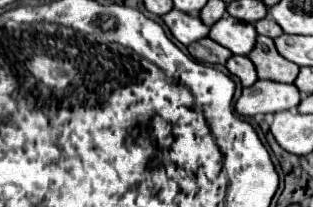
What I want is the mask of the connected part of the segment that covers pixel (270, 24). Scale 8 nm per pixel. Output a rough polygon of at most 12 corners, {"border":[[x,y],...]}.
{"border":[[270,17],[254,23],[258,35],[276,37],[282,35],[278,27]]}

